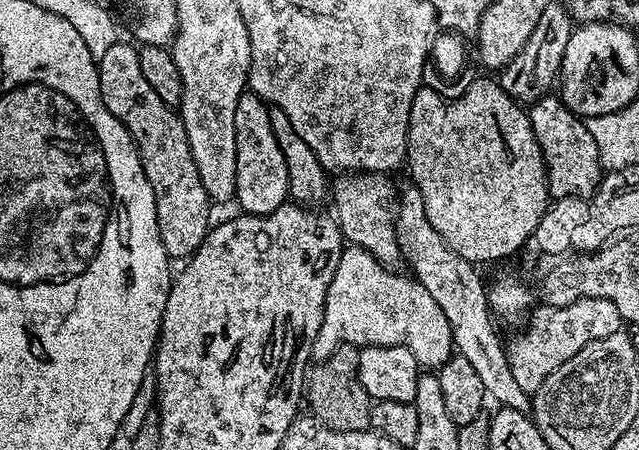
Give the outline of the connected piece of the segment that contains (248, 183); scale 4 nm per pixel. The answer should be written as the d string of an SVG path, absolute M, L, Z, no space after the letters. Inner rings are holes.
M248 90L241 93L239 106L235 106L235 200L236 203L241 203L240 211L251 216L271 214L271 210L290 199L287 162L283 162L283 150L279 150L279 142L275 142L275 130L271 130L269 110L270 105Z

